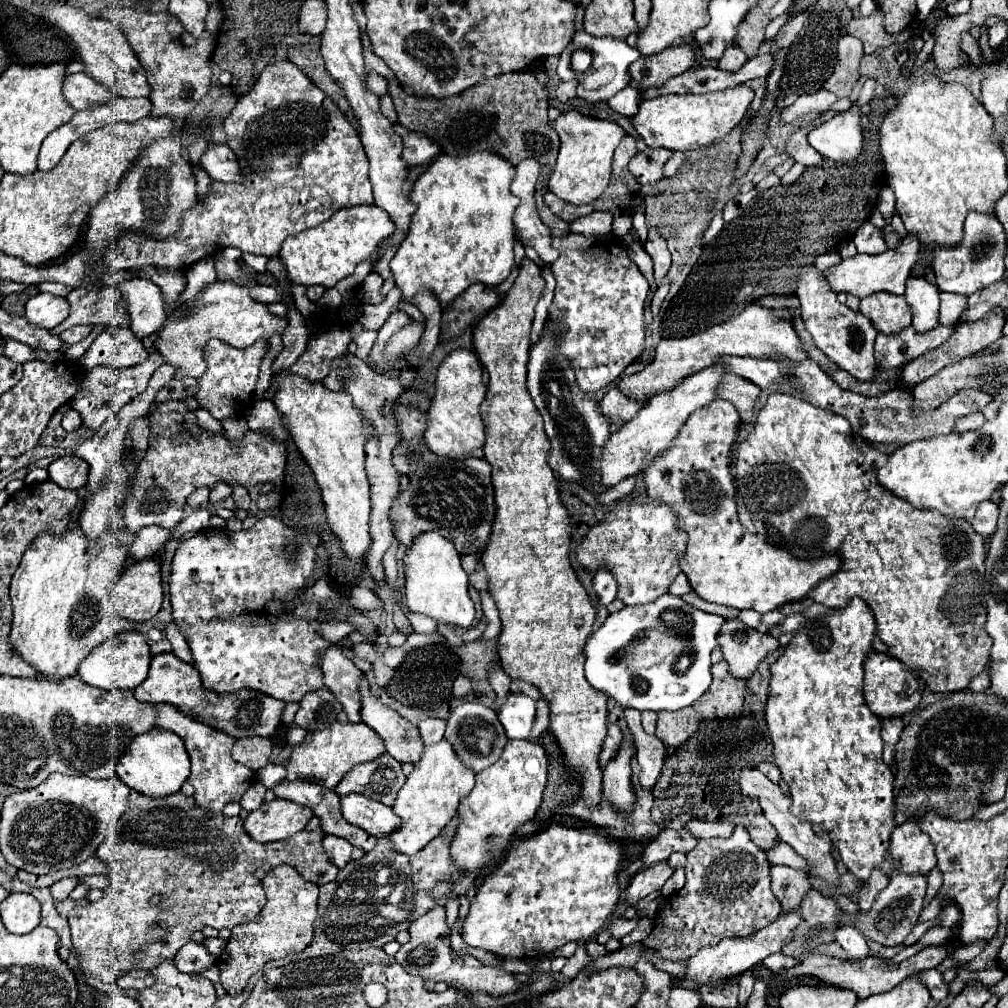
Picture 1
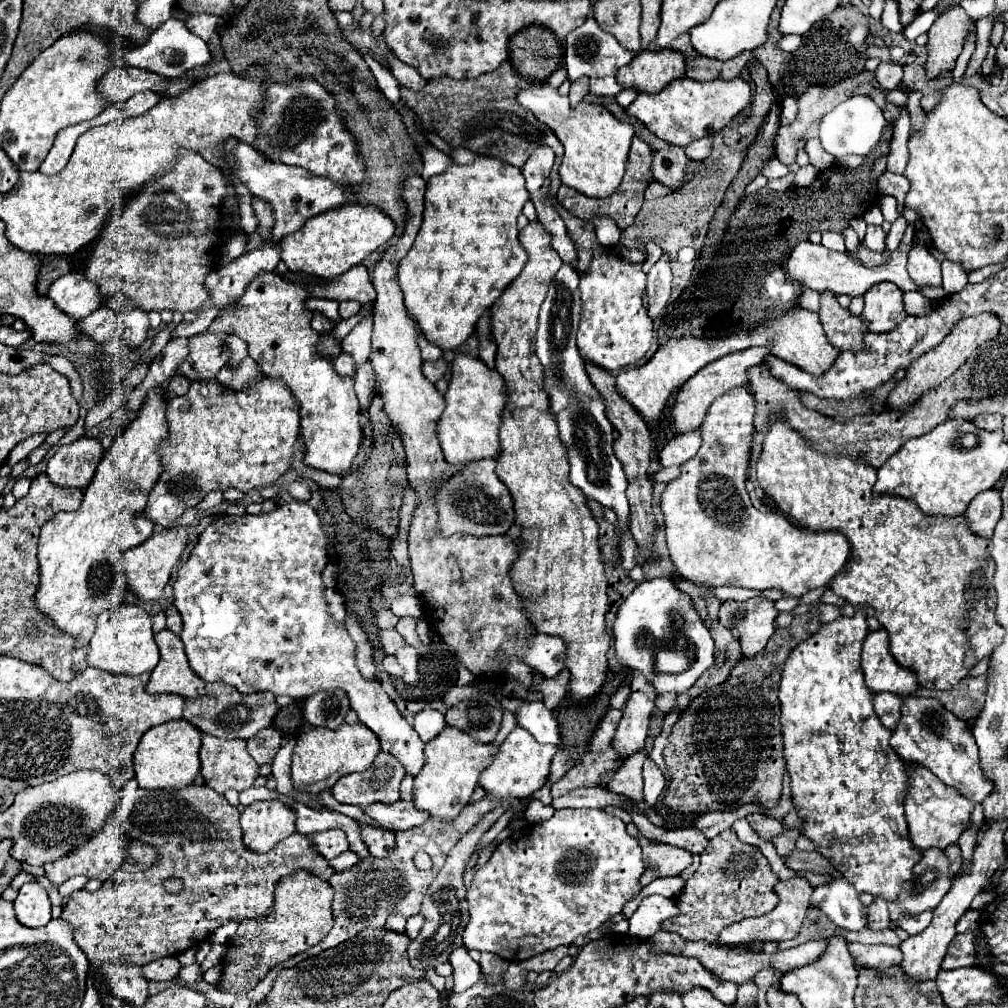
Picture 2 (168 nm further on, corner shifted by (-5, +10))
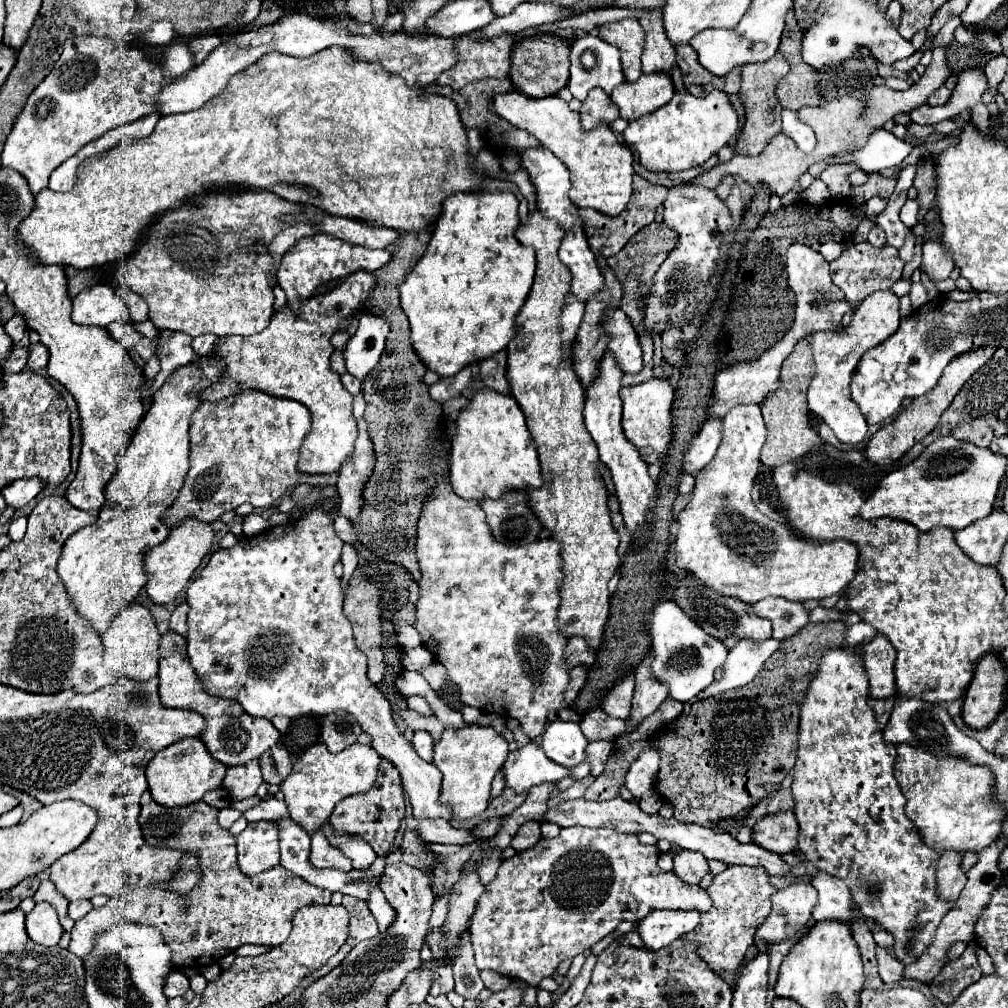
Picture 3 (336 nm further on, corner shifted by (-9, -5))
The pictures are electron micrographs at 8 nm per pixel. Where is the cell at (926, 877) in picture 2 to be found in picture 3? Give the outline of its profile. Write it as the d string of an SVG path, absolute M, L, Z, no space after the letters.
M944 852L938 864L936 880L938 880L938 894L944 900L956 900L966 884L966 874L962 872L962 852Z

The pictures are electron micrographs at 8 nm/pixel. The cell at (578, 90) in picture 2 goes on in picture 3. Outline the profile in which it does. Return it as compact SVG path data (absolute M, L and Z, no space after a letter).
M592 88L588 98L582 102L582 126L586 130L596 128L598 124L612 124L618 118L618 108L610 102L610 96L602 88Z

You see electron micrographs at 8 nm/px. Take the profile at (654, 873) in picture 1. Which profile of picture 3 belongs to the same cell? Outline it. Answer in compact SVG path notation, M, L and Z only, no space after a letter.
M700 852L674 854L674 874L686 884L698 884L708 874L708 860Z

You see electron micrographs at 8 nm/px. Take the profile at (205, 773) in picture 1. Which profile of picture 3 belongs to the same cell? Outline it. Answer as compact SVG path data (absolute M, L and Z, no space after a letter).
M258 760L244 764L244 766L228 768L228 772L222 780L222 788L228 790L228 796L232 802L254 796L260 784L262 784L262 774L260 774Z

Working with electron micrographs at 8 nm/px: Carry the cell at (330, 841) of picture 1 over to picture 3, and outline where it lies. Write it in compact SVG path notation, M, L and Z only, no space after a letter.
M318 830L312 834L312 850L310 864L314 868L336 868L336 870L352 870L350 858L346 858L338 848L330 846L326 836Z

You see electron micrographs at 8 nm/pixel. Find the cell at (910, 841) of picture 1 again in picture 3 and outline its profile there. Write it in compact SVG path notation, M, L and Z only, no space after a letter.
M896 744L896 778L904 796L908 798L906 814L920 830L924 842L940 852L960 850L960 852L980 852L990 846L1002 834L1002 822L1006 820L1006 810L994 800L994 772L988 766L974 766L960 756L932 756L910 744Z

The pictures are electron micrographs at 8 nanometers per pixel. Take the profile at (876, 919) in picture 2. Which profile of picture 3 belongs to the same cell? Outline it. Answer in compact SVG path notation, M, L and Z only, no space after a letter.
M878 948L878 970L880 970L880 978L884 984L892 984L892 982L900 982L904 976L904 964L898 962L896 958L888 956L888 950Z

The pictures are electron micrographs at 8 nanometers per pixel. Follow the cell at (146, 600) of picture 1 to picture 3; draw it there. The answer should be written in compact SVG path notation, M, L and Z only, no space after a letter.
M192 516L192 518L182 520L176 528L172 528L168 538L162 544L154 546L144 556L144 570L146 570L146 576L148 576L146 592L148 592L148 596L152 598L154 604L168 604L168 602L172 602L178 596L178 592L192 578L194 570L200 566L202 558L210 552L214 536L216 534L210 528L210 524L206 524L202 520L196 520Z

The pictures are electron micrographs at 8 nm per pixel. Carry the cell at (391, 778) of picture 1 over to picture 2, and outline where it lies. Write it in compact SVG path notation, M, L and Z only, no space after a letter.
M378 753L370 769L350 773L330 789L336 801L350 805L370 805L376 801L396 803L400 799L400 783L406 777L402 763L392 753Z

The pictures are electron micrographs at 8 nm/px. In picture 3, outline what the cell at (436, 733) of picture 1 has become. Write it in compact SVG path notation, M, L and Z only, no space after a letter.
M424 730L414 732L412 744L414 744L416 754L418 754L422 760L426 760L426 762L432 760L432 746L434 746L434 744L432 744L432 736L430 736L428 732L424 732Z

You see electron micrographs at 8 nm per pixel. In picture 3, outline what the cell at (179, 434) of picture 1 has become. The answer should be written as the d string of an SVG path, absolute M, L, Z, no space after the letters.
M244 390L218 402L202 402L190 426L190 470L176 502L166 510L164 522L170 528L188 516L214 522L244 502L268 508L298 482L296 464L310 422L310 410L300 402L274 398L258 390Z

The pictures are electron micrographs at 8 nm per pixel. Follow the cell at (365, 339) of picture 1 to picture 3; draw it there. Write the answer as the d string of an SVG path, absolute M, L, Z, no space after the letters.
M358 422L358 438L354 442L352 456L338 470L338 494L340 494L340 512L348 520L358 520L362 510L362 488L370 478L374 468L372 440L366 432L366 422Z

